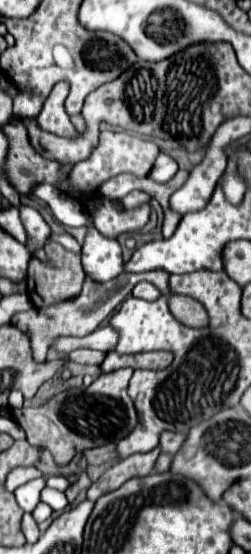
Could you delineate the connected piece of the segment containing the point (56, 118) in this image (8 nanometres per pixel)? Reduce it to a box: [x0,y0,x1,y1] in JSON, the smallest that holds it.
[38,83,76,137]

